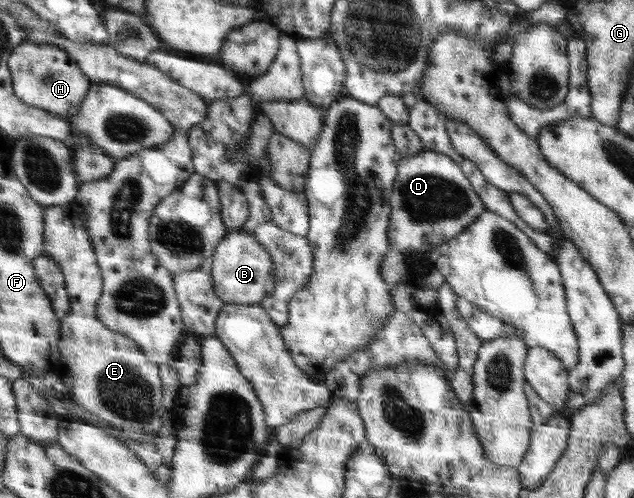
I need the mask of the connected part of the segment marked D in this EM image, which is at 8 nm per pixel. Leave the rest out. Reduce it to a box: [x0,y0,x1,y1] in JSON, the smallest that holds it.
[387,150,487,255]

